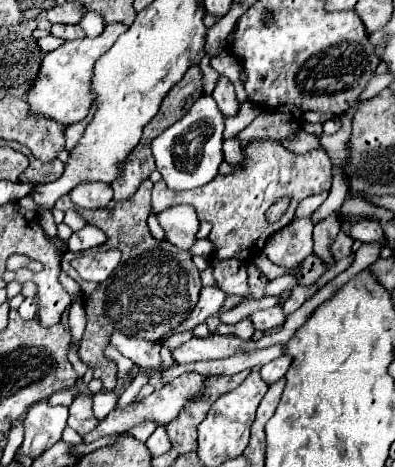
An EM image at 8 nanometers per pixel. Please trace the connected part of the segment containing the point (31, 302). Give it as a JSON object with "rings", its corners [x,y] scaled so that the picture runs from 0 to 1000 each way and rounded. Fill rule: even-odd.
{"rings":[[[63,638],[63,647],[48,655],[48,672],[58,685],[84,685],[94,677],[94,647],[89,638]]]}

